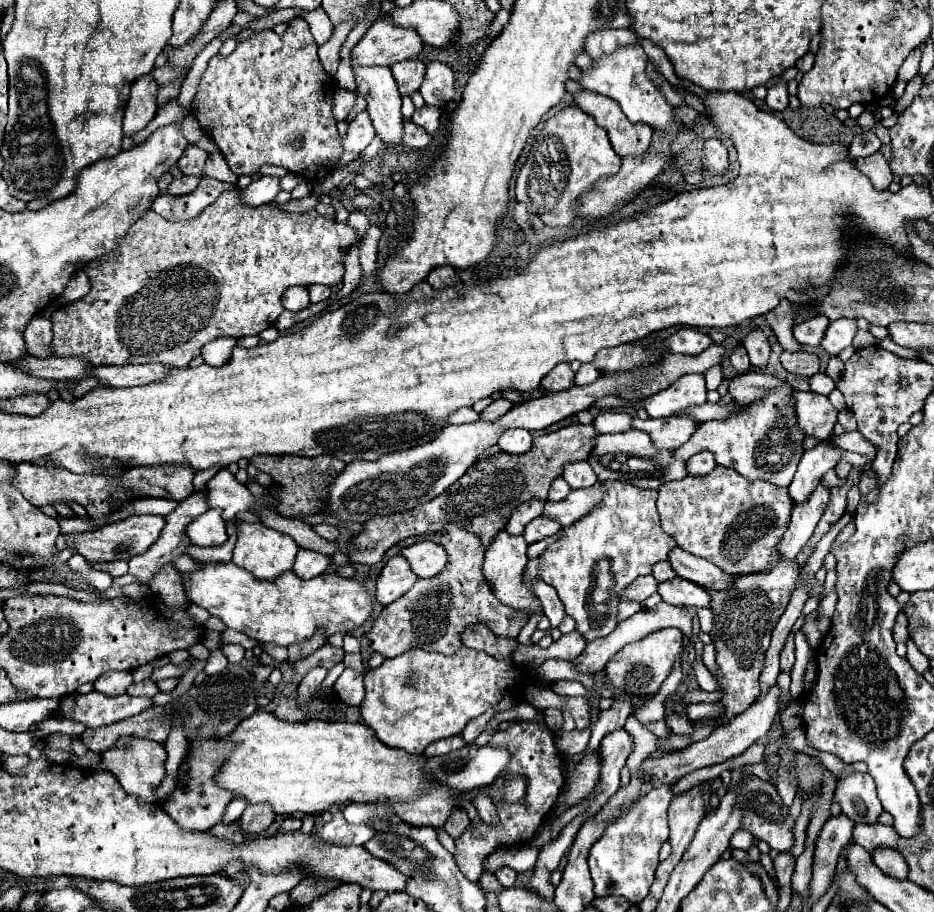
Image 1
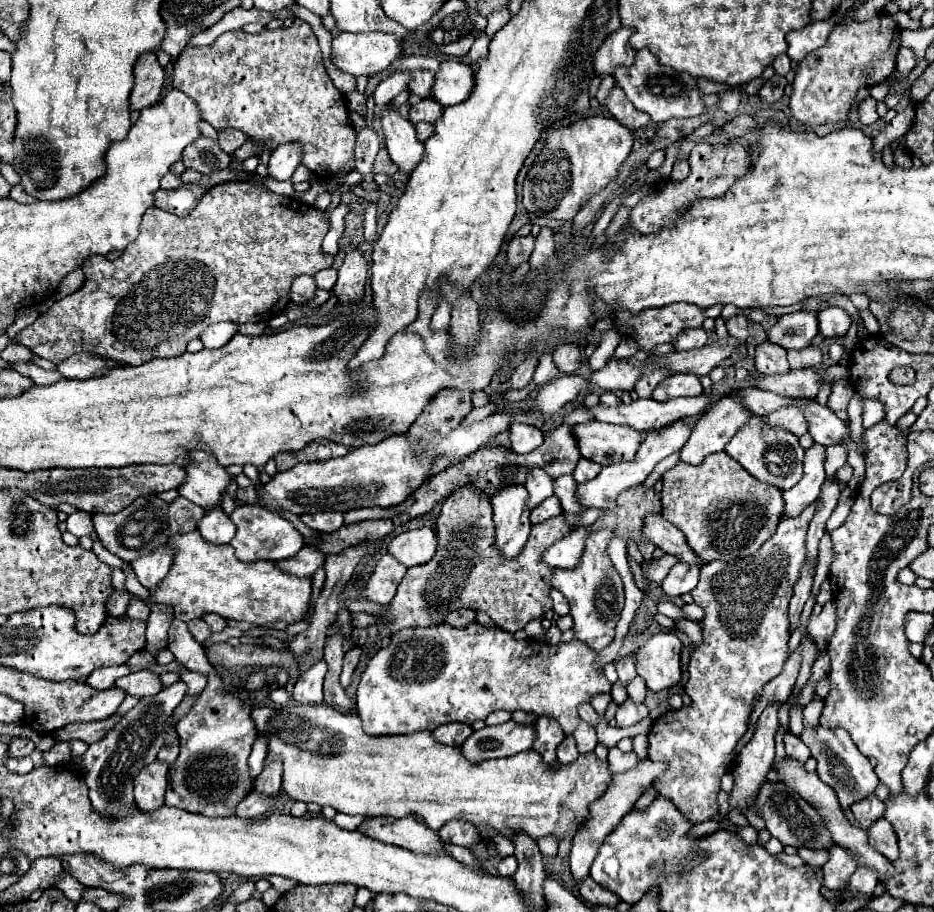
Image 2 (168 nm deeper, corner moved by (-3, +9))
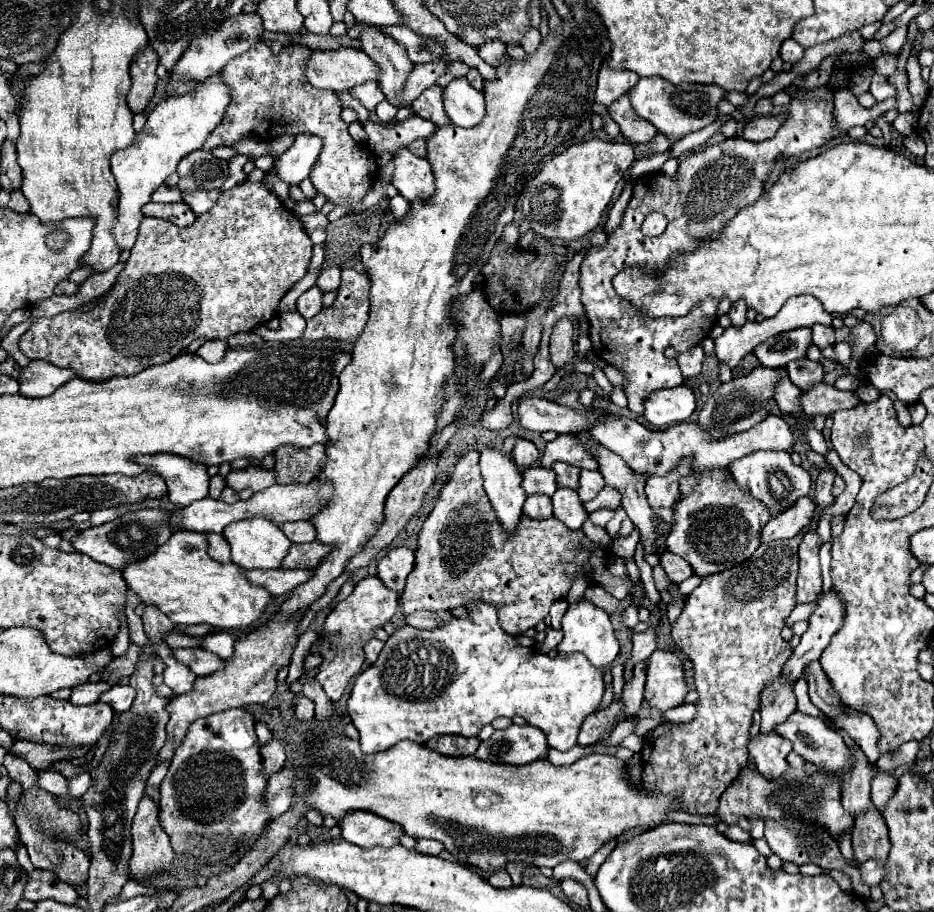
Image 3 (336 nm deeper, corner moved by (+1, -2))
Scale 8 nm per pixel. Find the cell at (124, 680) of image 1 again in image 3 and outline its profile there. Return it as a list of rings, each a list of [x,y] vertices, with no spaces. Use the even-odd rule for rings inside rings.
[[[98,681],[98,683],[84,683],[84,685],[78,685],[72,689],[72,697],[70,697],[70,703],[74,705],[90,705],[90,703],[96,703],[100,699],[100,695],[104,691],[108,691],[112,685],[106,683],[106,681]]]

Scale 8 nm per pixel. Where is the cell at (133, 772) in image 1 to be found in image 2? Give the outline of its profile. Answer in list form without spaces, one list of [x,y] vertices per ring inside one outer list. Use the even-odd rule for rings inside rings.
[[[152,762],[140,770],[134,784],[134,798],[136,806],[142,812],[152,812],[164,806],[164,792],[166,792],[166,776],[168,764]]]

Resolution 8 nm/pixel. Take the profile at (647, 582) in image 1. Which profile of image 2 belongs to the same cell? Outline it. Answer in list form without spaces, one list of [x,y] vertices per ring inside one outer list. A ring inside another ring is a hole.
[[[664,554],[660,560],[652,560],[646,566],[646,578],[656,582],[656,584],[660,584],[676,562],[678,562],[678,556],[670,556],[670,554]]]

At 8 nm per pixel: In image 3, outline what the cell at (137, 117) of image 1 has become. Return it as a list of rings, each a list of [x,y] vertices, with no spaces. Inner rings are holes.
[[[152,47],[142,49],[132,61],[130,65],[132,89],[128,93],[128,107],[132,113],[142,113],[150,103],[158,81],[156,67],[158,67],[158,55]]]

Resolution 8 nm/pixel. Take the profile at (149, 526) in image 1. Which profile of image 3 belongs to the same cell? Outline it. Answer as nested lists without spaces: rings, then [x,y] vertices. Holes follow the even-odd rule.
[[[138,509],[138,511],[132,511],[132,513],[118,517],[116,521],[84,529],[72,541],[72,545],[76,551],[90,555],[92,559],[96,559],[100,563],[122,571],[126,565],[132,565],[132,563],[138,563],[140,559],[146,559],[160,545],[164,545],[168,541],[172,531],[168,531],[168,527],[164,527],[164,515],[168,515],[168,511],[164,511],[164,509]]]

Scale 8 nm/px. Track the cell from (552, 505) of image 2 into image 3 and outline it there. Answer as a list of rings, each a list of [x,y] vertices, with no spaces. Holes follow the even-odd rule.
[[[530,495],[524,503],[524,515],[530,519],[548,519],[552,517],[552,501],[546,495]]]

